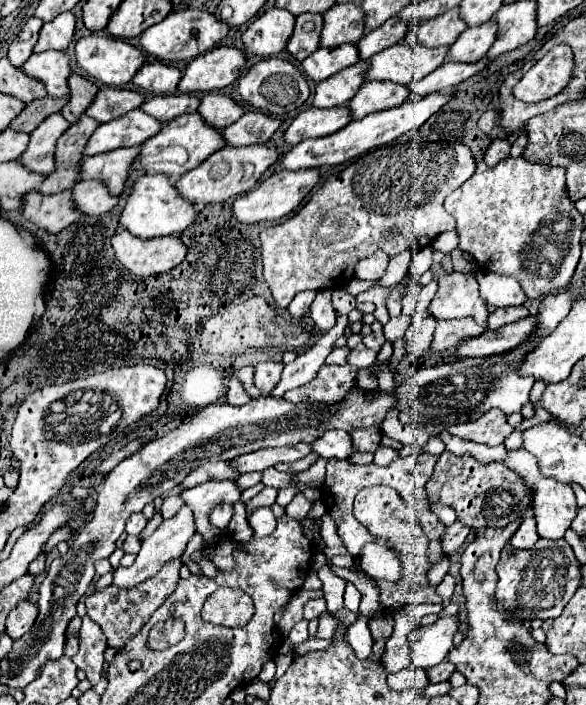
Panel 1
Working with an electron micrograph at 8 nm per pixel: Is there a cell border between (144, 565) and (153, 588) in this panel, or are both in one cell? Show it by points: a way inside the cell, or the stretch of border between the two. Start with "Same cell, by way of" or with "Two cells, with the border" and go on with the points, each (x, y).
Two cells, with the border (112, 584), (122, 589), (132, 589), (132, 587), (136, 587), (136, 585), (156, 576), (158, 570), (162, 569), (168, 561), (180, 558)

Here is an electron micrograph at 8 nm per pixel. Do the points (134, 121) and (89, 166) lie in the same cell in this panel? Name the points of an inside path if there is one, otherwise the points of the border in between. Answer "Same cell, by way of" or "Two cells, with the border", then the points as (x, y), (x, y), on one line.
Two cells, with the border (83, 156), (99, 155), (100, 153), (115, 151), (119, 148), (140, 146)

